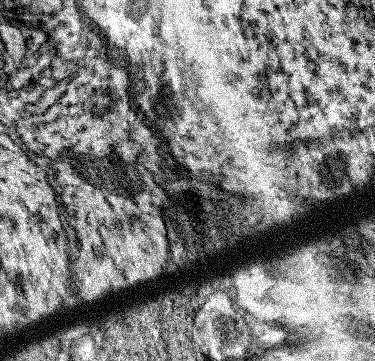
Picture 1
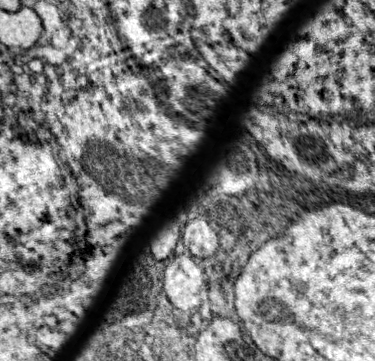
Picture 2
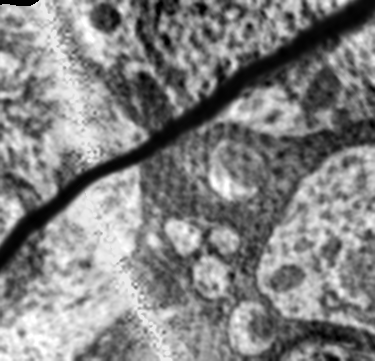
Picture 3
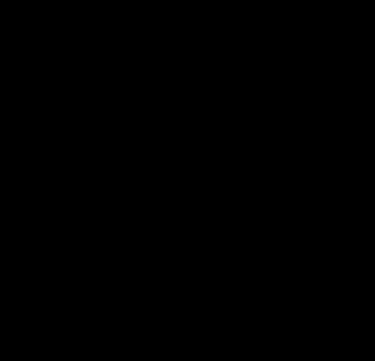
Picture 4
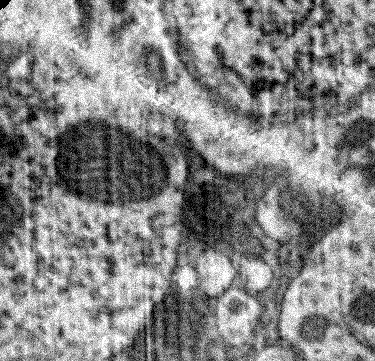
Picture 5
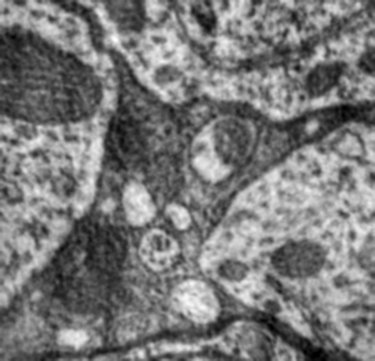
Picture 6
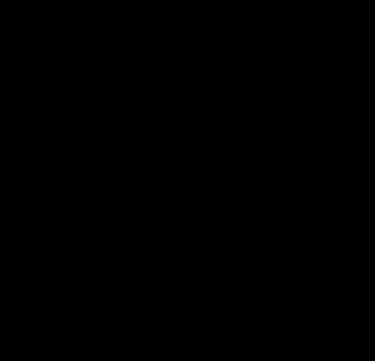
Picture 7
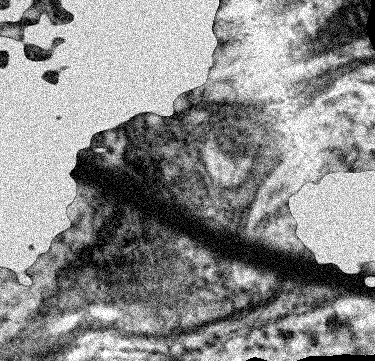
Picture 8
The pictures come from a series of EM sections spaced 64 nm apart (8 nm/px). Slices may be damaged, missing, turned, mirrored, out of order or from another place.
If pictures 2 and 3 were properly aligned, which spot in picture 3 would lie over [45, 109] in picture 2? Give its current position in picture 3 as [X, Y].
[14, 150]

